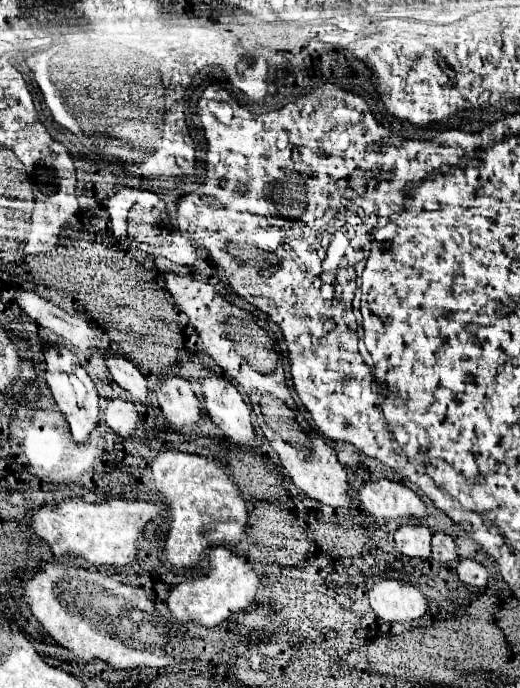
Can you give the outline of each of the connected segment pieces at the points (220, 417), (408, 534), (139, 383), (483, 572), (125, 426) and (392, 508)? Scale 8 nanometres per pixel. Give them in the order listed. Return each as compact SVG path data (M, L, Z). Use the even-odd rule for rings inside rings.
M202 378L204 408L214 424L234 444L256 446L258 438L252 426L252 410L238 388L222 378Z
M402 526L394 532L396 550L408 558L424 558L432 556L432 532L426 526Z
M118 356L118 362L120 362L120 368L118 370L118 376L116 376L116 382L138 402L142 404L150 404L150 392L148 392L148 380L144 378L144 374L140 374L140 370L128 362L126 358Z
M462 560L462 562L458 562L456 570L458 570L460 580L464 584L468 584L468 586L484 588L488 584L488 580L490 580L488 570L480 562L476 562L476 560Z
M112 396L104 410L104 420L122 438L132 438L134 432L140 428L140 414L134 402L122 396Z
M380 480L366 482L358 488L358 498L362 502L362 510L370 512L376 518L384 520L426 520L428 510L420 496L398 482Z

